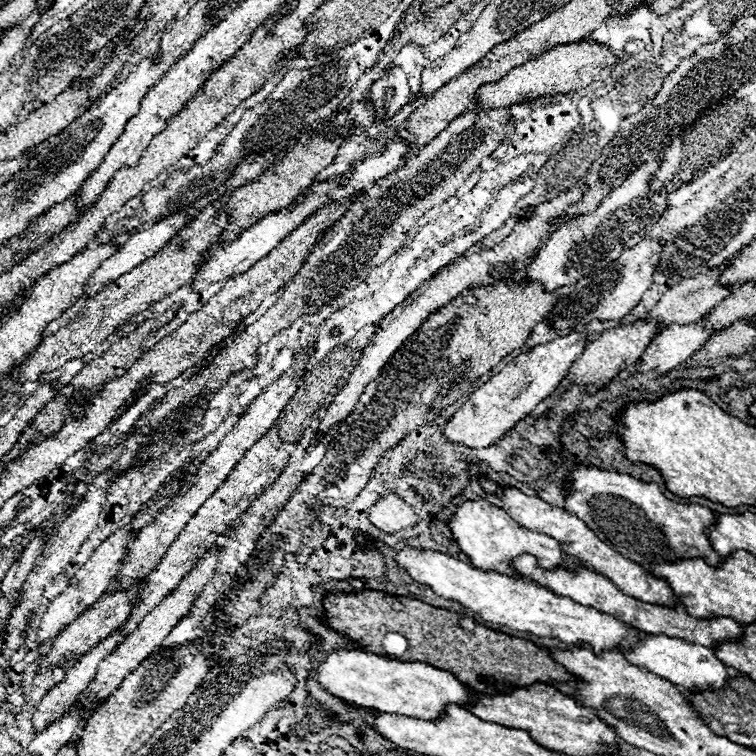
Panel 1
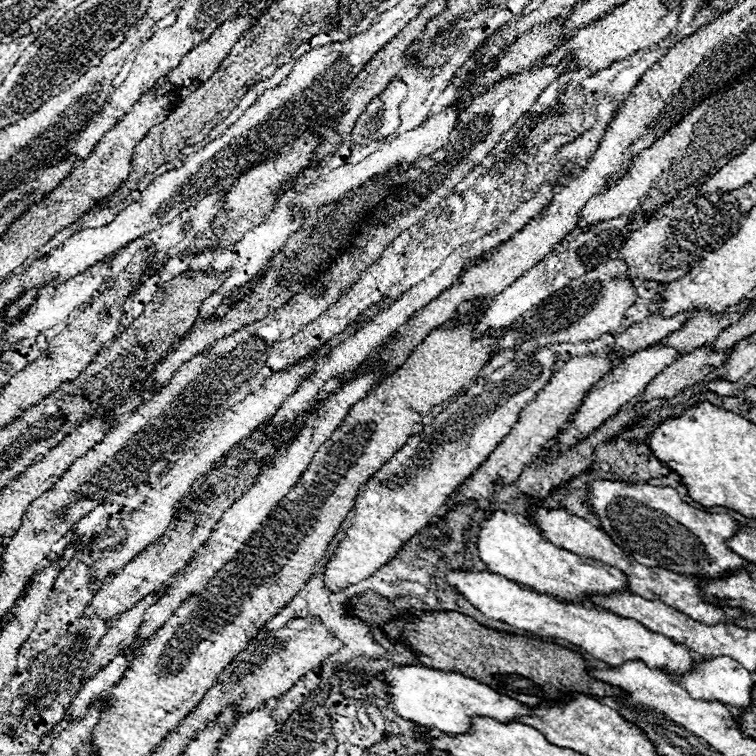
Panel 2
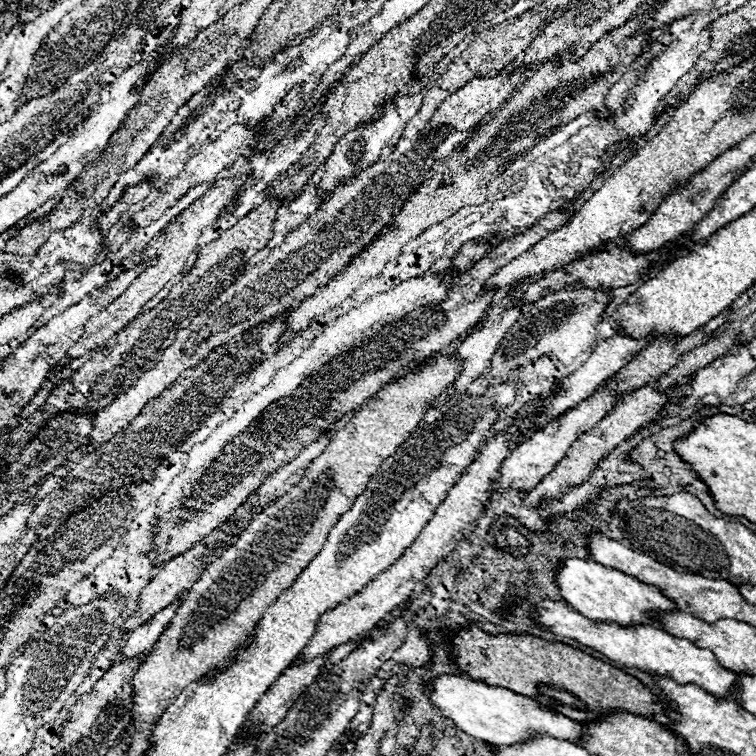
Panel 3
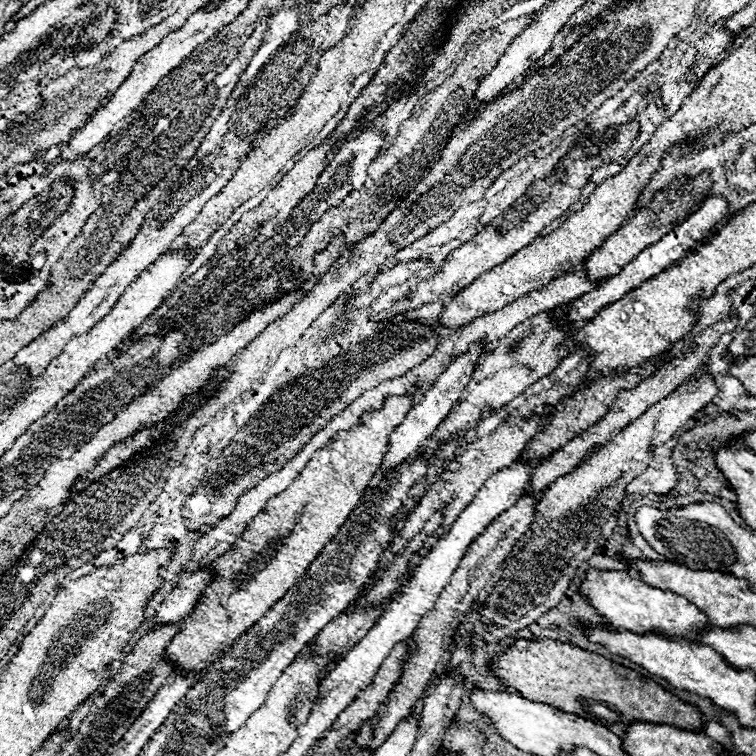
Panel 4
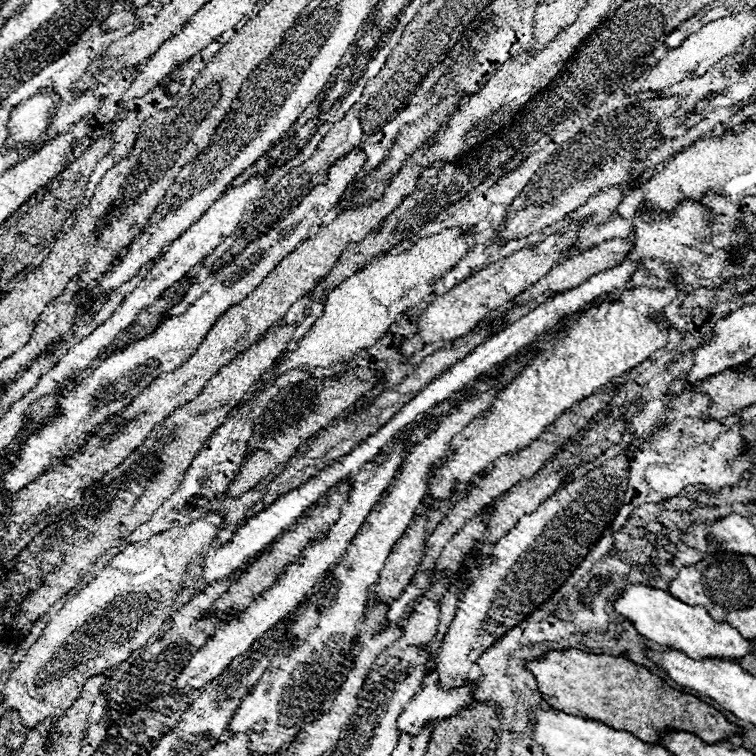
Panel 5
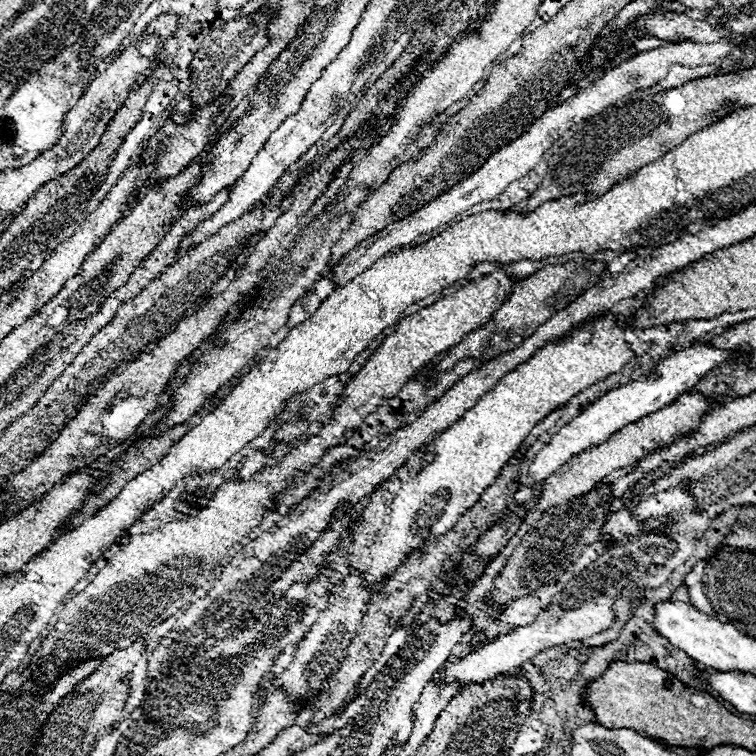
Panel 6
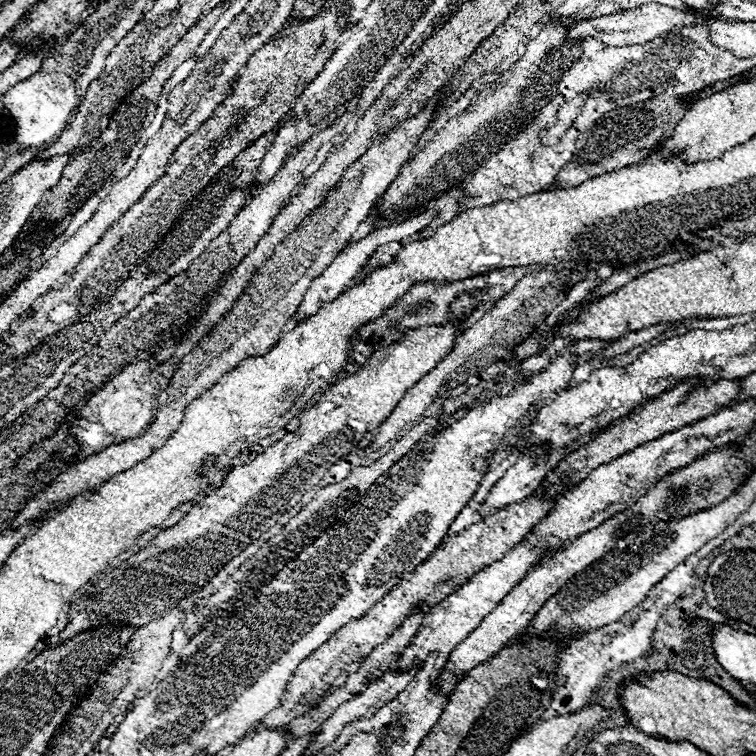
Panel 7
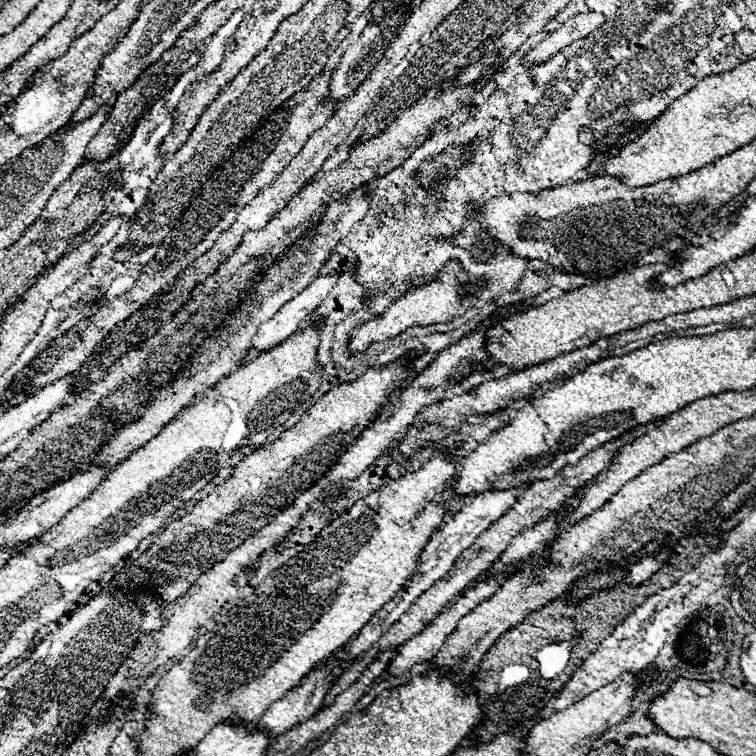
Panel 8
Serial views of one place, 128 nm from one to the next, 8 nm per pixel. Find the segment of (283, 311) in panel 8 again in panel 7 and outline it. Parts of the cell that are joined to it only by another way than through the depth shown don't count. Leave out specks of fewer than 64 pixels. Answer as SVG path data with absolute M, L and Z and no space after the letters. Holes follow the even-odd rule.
M430 210L430 212L424 212L424 214L414 216L399 224L380 226L380 228L376 228L374 232L370 232L366 238L362 238L362 240L358 240L358 242L352 242L348 248L344 248L344 250L336 256L336 260L334 260L334 262L314 280L314 284L308 288L304 300L302 300L300 308L298 308L298 318L302 320L304 316L312 316L314 312L318 312L318 308L320 308L322 304L326 304L326 302L330 302L330 300L336 300L336 298L350 286L352 278L358 274L358 270L364 266L364 262L376 252L378 246L388 244L388 242L394 242L394 240L398 242L398 240L408 238L408 236L412 236L412 234L416 234L416 232L422 232L436 216L438 216L438 212L436 212L436 210Z

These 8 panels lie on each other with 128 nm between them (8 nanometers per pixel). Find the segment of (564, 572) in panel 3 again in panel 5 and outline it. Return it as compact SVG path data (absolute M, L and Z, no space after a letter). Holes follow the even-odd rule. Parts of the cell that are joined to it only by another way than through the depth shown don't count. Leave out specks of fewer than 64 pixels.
M628 584L624 586L620 598L614 600L614 610L626 620L630 620L632 626L646 640L676 648L690 658L736 660L750 652L750 640L742 638L730 624L712 620L704 606L688 606L660 588L650 588L646 584Z

